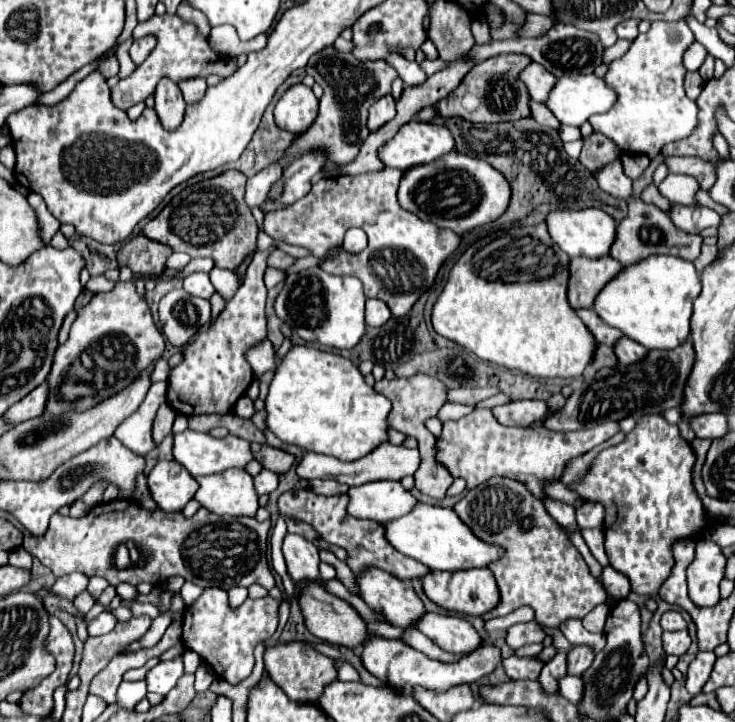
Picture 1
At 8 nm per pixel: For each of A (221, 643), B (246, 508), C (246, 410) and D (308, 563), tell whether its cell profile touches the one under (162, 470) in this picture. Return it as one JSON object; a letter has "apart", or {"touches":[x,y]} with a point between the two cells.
{"A":"apart","B":{"touches":[198,487]},"C":"apart","D":"apart"}

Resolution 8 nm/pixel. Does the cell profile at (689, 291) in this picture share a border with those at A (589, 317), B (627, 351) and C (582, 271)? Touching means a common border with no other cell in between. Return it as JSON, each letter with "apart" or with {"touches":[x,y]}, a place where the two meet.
{"A":{"touches":[606,322]},"B":{"touches":[636,341]},"C":{"touches":[605,285]}}

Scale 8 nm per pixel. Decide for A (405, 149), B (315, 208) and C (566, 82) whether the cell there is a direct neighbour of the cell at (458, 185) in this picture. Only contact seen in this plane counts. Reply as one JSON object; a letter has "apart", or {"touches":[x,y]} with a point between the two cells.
{"A":{"touches":[429,161]},"B":{"touches":[417,215]},"C":"apart"}

